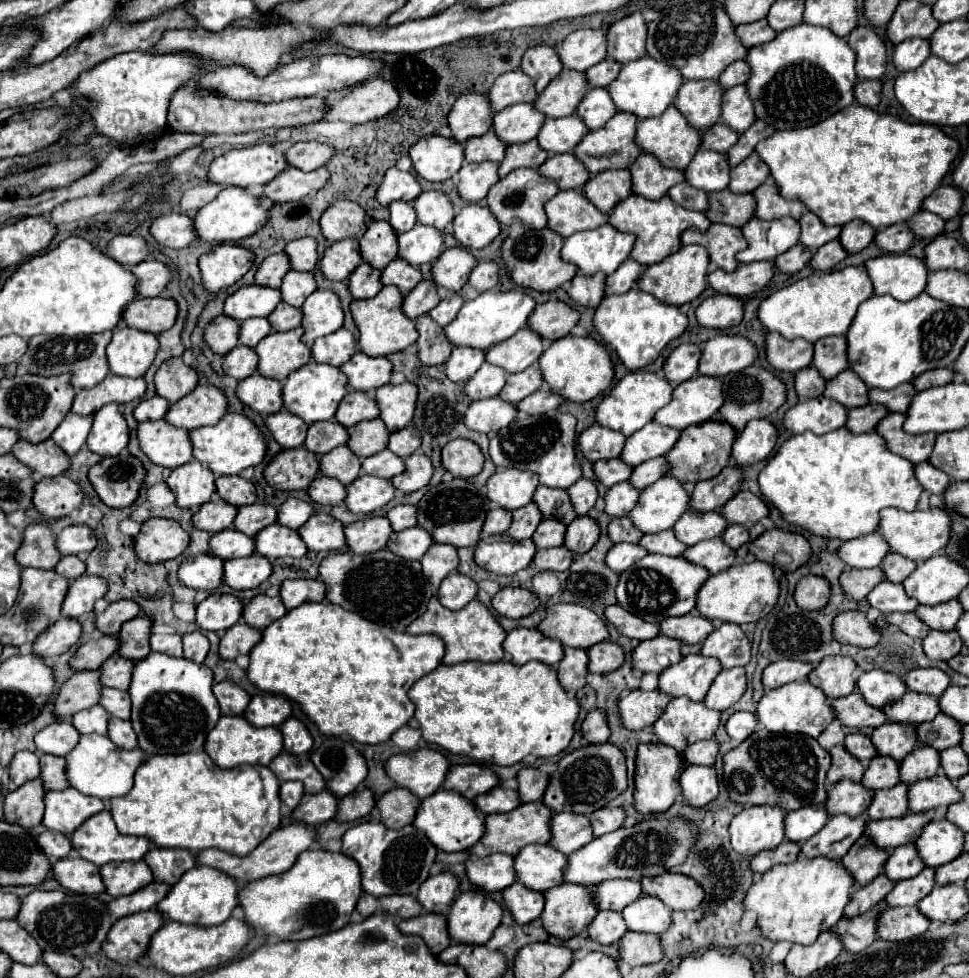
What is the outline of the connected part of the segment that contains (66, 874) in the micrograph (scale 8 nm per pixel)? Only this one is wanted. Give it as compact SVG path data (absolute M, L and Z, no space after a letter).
M82 857L58 859L52 865L52 873L58 879L58 883L72 893L94 895L94 893L104 893L106 889L102 883L100 869Z

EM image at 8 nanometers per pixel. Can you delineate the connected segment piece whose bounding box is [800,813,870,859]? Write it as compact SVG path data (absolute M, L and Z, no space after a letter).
M862 813L858 817L850 815L834 815L828 819L828 823L814 835L810 837L804 845L800 855L802 857L828 857L828 859L842 859L848 849L856 843L856 839L862 837L868 815Z

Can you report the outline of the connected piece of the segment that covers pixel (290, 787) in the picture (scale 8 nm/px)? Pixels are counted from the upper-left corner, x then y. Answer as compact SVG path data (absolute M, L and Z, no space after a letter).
M286 781L282 783L280 787L280 797L282 797L282 803L290 809L296 809L296 805L300 803L302 795L304 795L304 785L300 781Z

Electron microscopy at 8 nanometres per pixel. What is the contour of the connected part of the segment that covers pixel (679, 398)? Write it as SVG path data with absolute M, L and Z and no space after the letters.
M692 377L674 387L674 401L662 407L654 421L674 429L686 429L688 425L712 419L724 405L722 379L718 377Z

